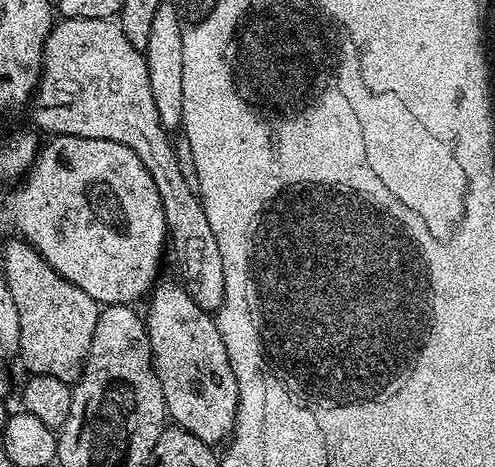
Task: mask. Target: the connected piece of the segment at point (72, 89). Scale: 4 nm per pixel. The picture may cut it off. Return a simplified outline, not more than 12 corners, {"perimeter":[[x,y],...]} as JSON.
{"perimeter":[[114,18],[52,26],[34,126],[129,145],[159,186],[183,288],[225,297],[221,249]]}

